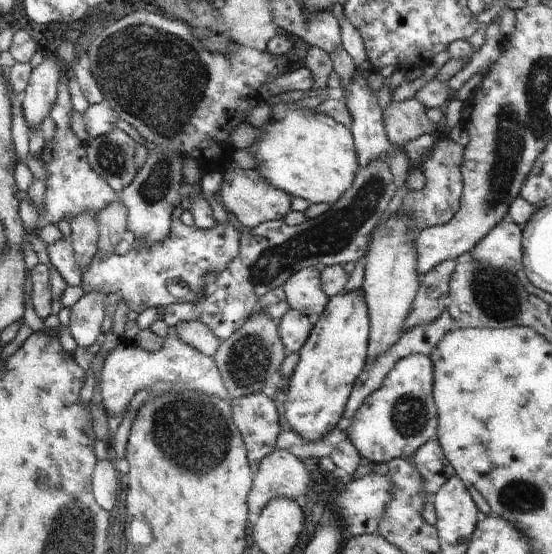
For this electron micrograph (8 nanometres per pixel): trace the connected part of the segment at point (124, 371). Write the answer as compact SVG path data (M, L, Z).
M175 327L168 328L168 334L164 338L164 345L160 347L160 351L150 352L145 349L140 349L132 343L120 343L116 345L116 349L112 349L105 357L103 367L101 369L101 376L99 381L99 392L103 399L105 407L109 433L112 436L116 433L118 425L120 425L122 417L126 414L132 397L142 391L142 389L152 389L152 394L155 393L182 393L182 391L196 391L200 393L206 393L206 395L214 395L226 402L231 400L226 387L224 387L224 381L222 381L222 375L215 363L213 357L204 355L196 349L192 349L191 345L180 341L180 338L174 331Z

